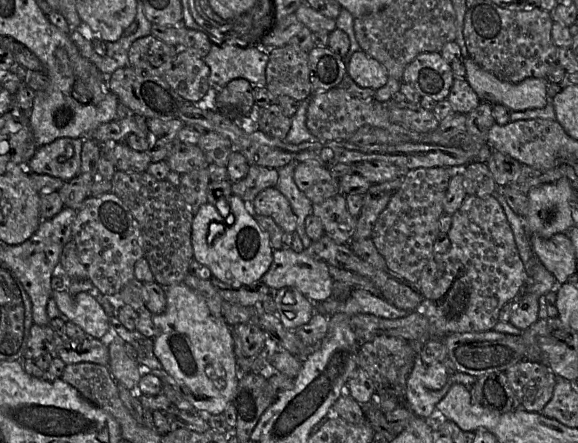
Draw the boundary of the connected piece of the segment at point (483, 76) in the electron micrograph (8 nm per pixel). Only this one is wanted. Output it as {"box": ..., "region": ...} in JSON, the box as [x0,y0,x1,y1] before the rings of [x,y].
{"box":[462,57,546,111],"region":[[[470,57],[462,59],[466,70],[465,80],[481,102],[501,104],[510,111],[523,111],[543,108],[546,103],[546,81],[539,78],[526,78],[513,84],[496,78],[483,70]]]}

